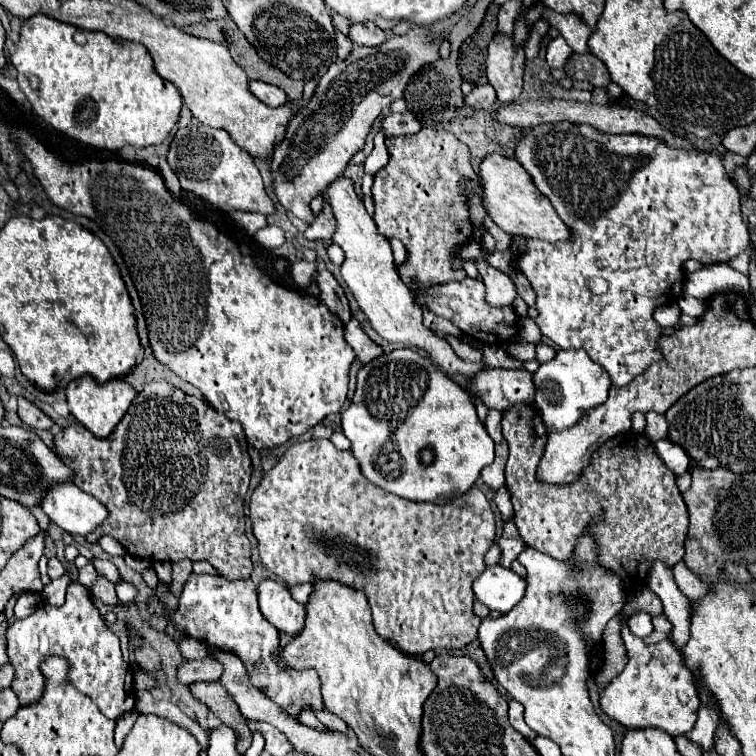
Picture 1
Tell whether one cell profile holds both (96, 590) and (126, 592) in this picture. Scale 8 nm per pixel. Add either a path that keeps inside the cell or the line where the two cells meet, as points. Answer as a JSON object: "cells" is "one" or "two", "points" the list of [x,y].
{"cells":"two","points":[[116,584],[116,594],[119,598],[119,601],[126,603],[128,606]]}

